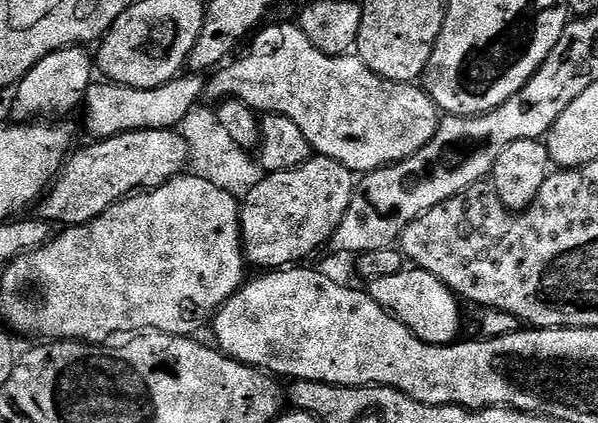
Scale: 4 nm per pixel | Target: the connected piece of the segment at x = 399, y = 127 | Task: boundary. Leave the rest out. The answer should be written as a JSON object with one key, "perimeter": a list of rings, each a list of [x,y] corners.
{"perimeter":[[[271,24],[268,30],[262,30],[254,35],[255,43],[244,58],[236,57],[214,75],[216,78],[212,82],[206,83],[205,94],[208,99],[235,99],[264,115],[285,116],[293,120],[301,132],[305,132],[305,140],[309,140],[316,155],[332,158],[352,172],[361,172],[363,176],[421,152],[421,148],[433,140],[439,127],[441,111],[422,85],[385,80],[374,74],[358,56],[329,56],[313,48],[313,44],[305,40],[305,32],[301,32],[298,25]]]}

